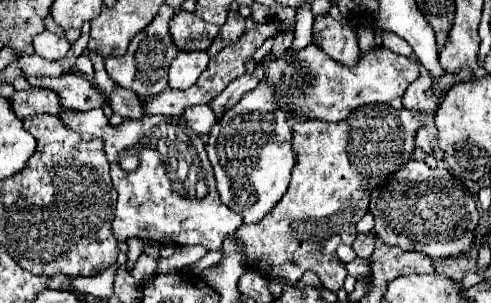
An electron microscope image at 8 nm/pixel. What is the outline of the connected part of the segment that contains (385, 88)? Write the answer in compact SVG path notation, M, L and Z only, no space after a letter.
M308 45L306 49L298 51L296 57L266 57L262 67L266 69L264 81L276 85L276 99L282 111L296 119L322 119L328 123L342 121L356 107L368 103L390 103L392 99L402 97L408 85L420 77L420 63L414 57L402 57L384 47L362 53L354 69L336 63L316 45Z

